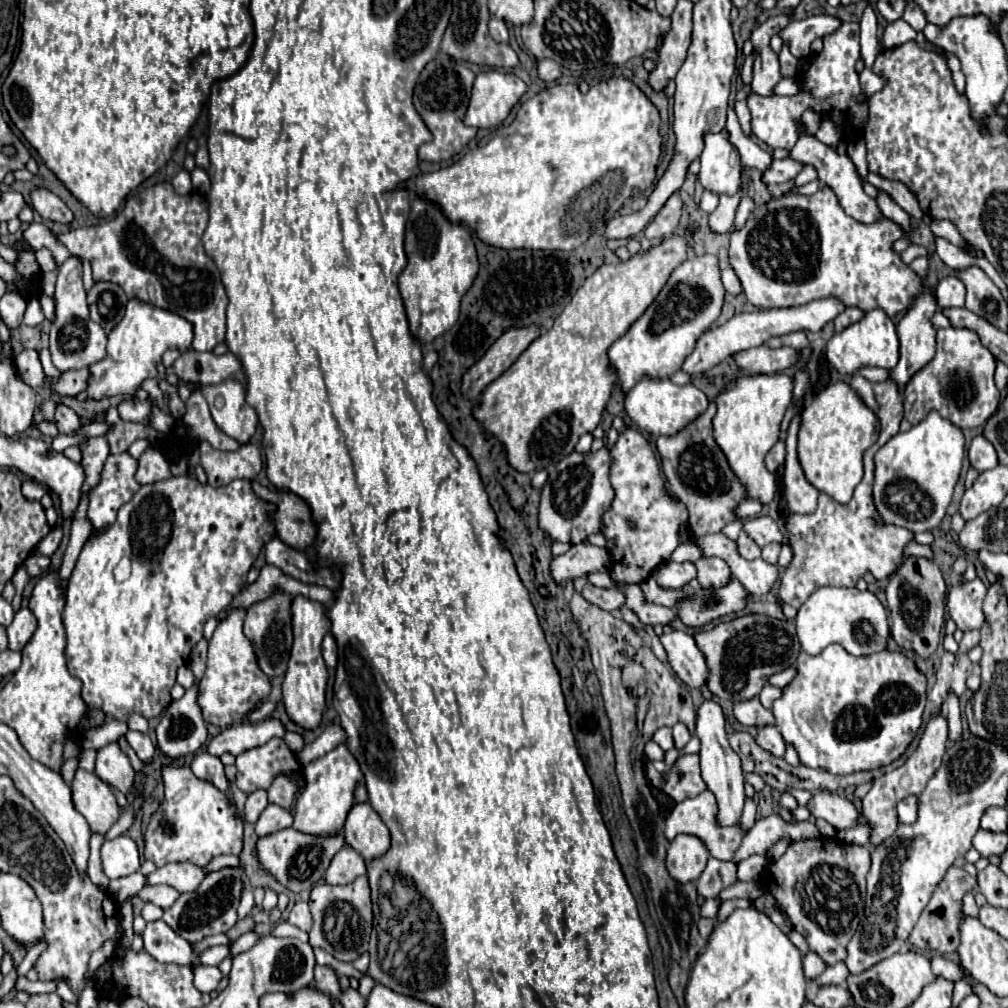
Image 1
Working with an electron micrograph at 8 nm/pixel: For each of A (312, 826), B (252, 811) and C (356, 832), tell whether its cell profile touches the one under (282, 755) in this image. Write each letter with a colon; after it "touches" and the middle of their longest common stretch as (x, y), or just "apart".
A: touches (303, 777)
B: touches (258, 789)
C: apart

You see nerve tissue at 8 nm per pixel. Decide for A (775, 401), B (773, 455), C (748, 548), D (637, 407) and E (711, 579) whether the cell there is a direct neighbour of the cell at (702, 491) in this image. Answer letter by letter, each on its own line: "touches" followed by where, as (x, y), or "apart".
A: touches (725, 454)
B: apart
C: touches (743, 556)
D: touches (685, 426)
E: touches (723, 561)

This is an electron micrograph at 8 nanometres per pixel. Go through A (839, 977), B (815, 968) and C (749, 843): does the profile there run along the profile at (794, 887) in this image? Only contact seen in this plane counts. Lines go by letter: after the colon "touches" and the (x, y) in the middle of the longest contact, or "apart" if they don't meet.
A: touches (835, 963)
B: touches (820, 956)
C: touches (805, 838)

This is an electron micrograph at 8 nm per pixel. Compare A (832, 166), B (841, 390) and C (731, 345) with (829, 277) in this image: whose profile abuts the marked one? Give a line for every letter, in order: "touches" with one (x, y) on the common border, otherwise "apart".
A: touches (843, 208)
B: apart
C: touches (805, 303)

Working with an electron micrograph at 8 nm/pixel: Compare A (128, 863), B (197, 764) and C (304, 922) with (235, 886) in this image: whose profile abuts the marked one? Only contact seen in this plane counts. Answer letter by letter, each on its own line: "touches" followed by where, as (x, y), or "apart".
A: apart
B: apart
C: apart

